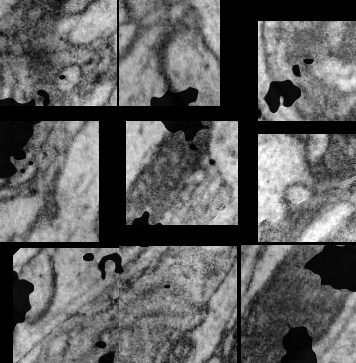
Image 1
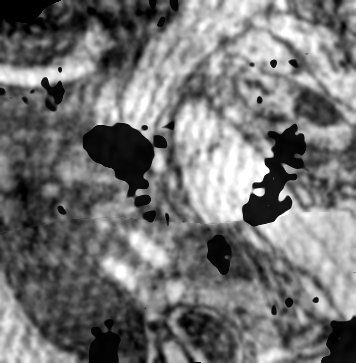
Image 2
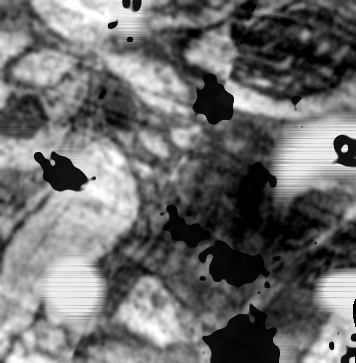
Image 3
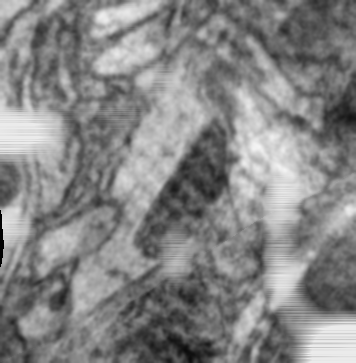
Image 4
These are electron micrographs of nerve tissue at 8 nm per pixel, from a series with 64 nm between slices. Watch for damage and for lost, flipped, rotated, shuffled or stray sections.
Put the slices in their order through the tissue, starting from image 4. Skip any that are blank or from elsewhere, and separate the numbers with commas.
4, 1, 2, 3

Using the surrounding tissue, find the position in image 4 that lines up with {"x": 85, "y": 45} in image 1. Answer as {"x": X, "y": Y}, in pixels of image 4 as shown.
{"x": 102, "y": 81}

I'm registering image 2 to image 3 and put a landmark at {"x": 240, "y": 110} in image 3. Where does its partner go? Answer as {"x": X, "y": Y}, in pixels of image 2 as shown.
{"x": 73, "y": 83}

